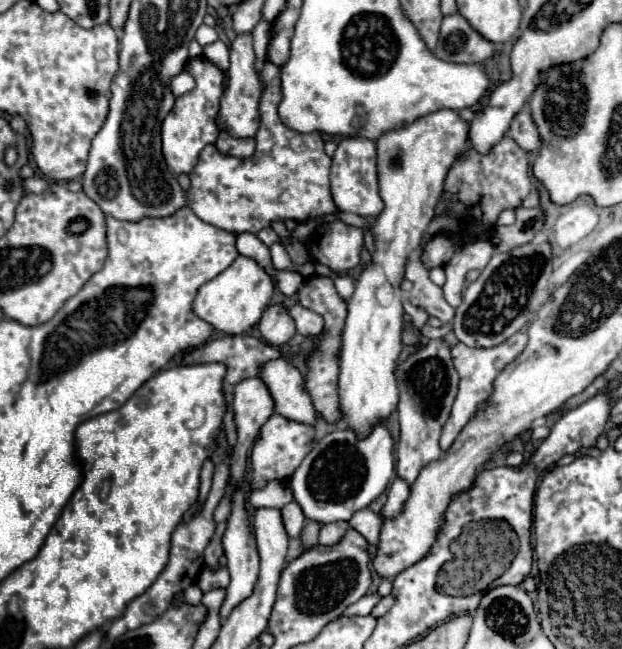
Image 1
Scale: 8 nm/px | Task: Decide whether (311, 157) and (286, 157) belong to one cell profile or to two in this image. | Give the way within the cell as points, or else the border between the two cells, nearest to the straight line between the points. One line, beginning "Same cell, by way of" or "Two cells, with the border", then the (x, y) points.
Same cell, by way of (299, 159)

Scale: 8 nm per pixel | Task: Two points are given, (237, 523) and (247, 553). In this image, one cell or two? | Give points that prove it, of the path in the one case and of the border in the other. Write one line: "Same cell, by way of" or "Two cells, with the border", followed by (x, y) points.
Same cell, by way of (239, 538)

